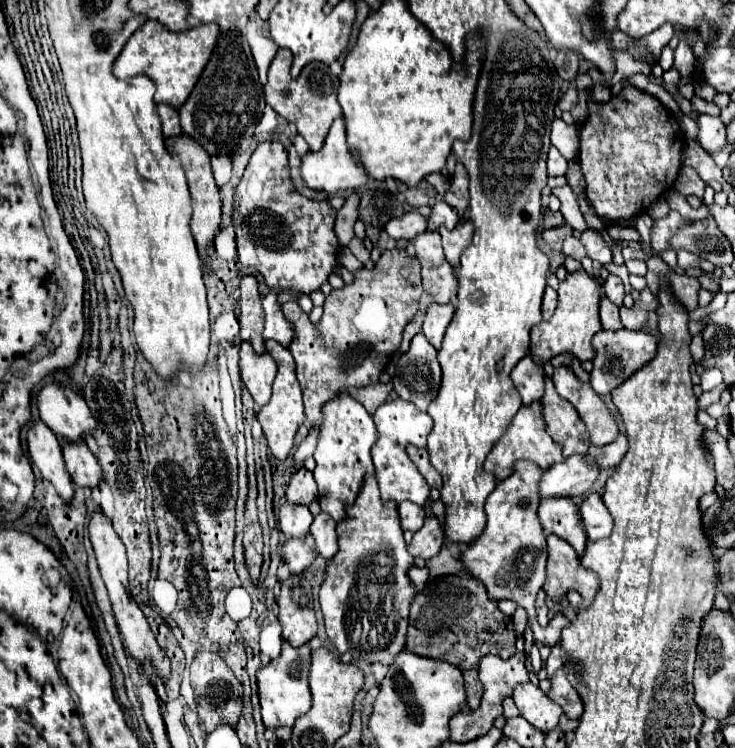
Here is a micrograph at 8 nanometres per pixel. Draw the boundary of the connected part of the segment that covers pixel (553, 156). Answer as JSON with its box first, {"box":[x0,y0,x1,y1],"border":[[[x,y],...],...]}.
{"box":[547,146,567,176],"border":[[[553,146],[549,150],[549,158],[547,158],[547,172],[549,172],[549,176],[565,176],[565,172],[567,172],[567,160]]]}

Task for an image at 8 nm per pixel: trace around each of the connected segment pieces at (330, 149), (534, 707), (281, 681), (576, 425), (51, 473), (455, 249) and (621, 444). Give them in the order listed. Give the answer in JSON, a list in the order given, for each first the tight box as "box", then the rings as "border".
[{"box":[301,118,367,192],"border":[[[337,118],[325,138],[325,144],[317,152],[307,152],[301,156],[301,178],[305,186],[313,190],[323,190],[323,192],[339,192],[339,190],[349,190],[349,188],[361,188],[367,182],[367,174],[363,166],[353,158],[347,140],[345,140],[345,122],[343,118]]]},{"box":[513,682,563,732],"border":[[[531,682],[517,684],[517,688],[513,690],[513,700],[521,716],[537,726],[541,732],[553,730],[559,722],[559,716],[563,714],[557,702],[553,702],[539,686],[533,686]]]},{"box":[257,642,311,730],"border":[[[283,642],[281,656],[257,672],[259,702],[261,702],[261,716],[263,716],[265,728],[273,728],[273,730],[277,730],[281,726],[293,728],[295,720],[301,714],[309,712],[309,708],[311,708],[311,692],[309,692],[309,684],[307,684],[309,656],[311,656],[309,644],[305,644],[301,648],[293,648],[289,642]]]},{"box":[541,376,589,456],"border":[[[545,376],[545,394],[541,398],[543,408],[543,420],[547,434],[563,446],[563,456],[571,454],[585,454],[589,448],[589,434],[585,424],[581,424],[581,418],[577,410],[571,406],[571,402],[563,400],[557,392],[553,382]]]},{"box":[27,420,73,502],"border":[[[41,420],[29,422],[27,450],[29,450],[31,460],[39,468],[41,476],[55,486],[55,490],[59,492],[61,498],[65,498],[65,502],[69,502],[69,498],[73,498],[71,478],[69,478],[69,472],[65,470],[59,440],[45,426],[45,422],[41,422]]]},{"box":[439,222,473,270],"border":[[[465,222],[465,224],[459,224],[455,230],[439,228],[439,234],[441,234],[441,238],[443,238],[443,250],[445,250],[447,262],[457,270],[459,256],[461,256],[463,248],[469,246],[469,242],[471,242],[473,224],[471,224],[471,222]]]},{"box":[587,432,627,470],"border":[[[621,432],[617,436],[617,440],[611,442],[609,446],[603,446],[603,448],[591,446],[589,452],[587,452],[587,456],[593,462],[597,462],[597,466],[601,466],[601,470],[611,470],[611,468],[615,468],[621,462],[621,458],[625,456],[625,452],[627,452],[627,438]]]}]

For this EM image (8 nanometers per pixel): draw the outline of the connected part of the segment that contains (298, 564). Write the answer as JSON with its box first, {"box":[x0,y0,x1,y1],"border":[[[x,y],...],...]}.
{"box":[283,536,317,574],"border":[[[311,536],[291,538],[283,544],[283,562],[289,566],[291,574],[301,574],[317,558],[315,542]]]}

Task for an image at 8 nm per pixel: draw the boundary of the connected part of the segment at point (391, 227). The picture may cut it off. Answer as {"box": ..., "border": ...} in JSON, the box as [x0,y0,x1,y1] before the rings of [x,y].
{"box":[385,211,427,240],"border":[[[417,211],[407,212],[407,214],[403,214],[401,218],[391,218],[391,220],[385,224],[385,232],[387,232],[393,240],[399,240],[399,238],[413,240],[417,234],[425,232],[425,228],[427,228],[427,220]]]}

